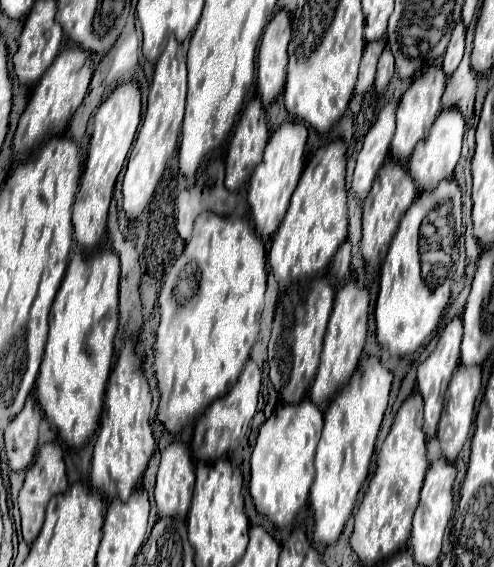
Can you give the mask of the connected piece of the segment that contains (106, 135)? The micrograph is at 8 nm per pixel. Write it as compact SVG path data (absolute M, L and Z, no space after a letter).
M126 82L118 86L98 108L94 116L94 134L88 148L88 158L84 164L84 174L80 182L80 190L76 194L74 202L74 240L82 248L92 248L100 242L106 220L108 220L108 206L112 200L112 190L116 184L116 178L122 170L122 164L126 160L126 154L133 145L134 134L140 124L140 86L136 82Z

